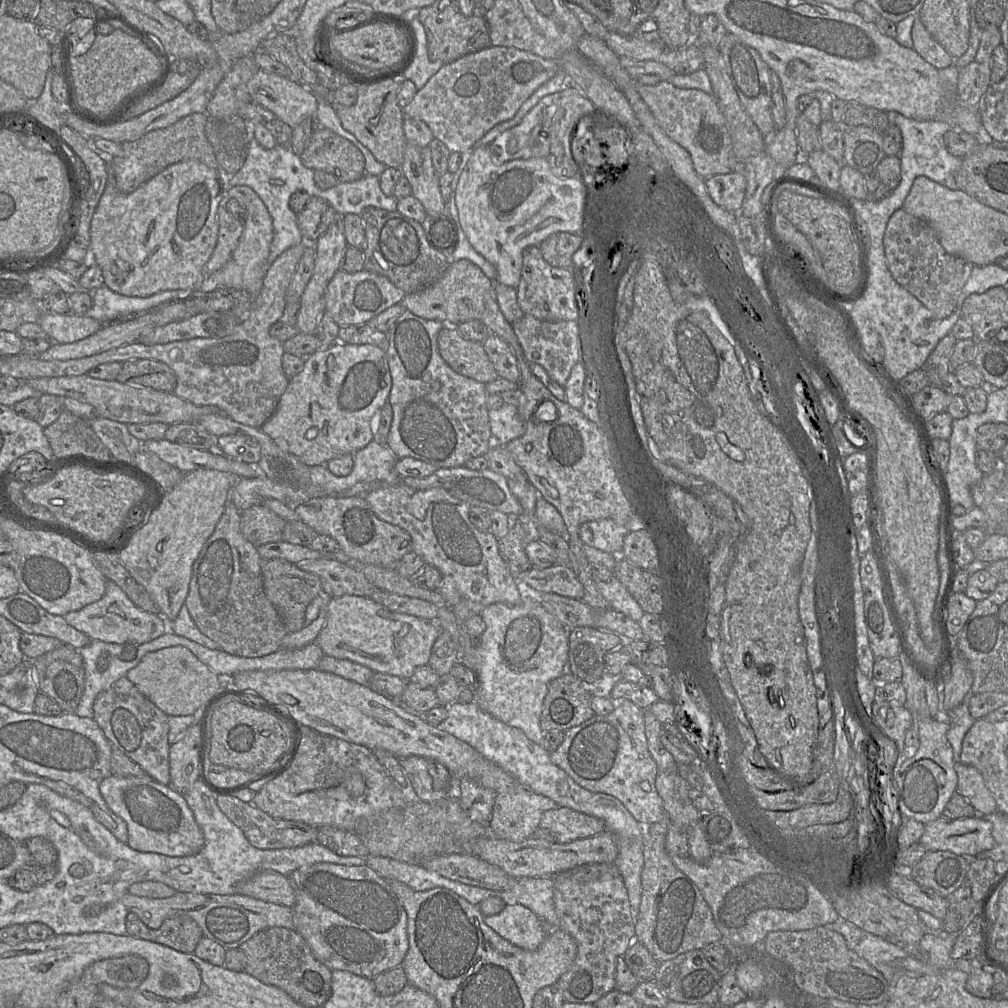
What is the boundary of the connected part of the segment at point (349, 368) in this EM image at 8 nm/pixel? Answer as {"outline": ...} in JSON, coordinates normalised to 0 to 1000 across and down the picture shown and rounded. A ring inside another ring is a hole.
{"outline":[[[334,338],[316,345],[303,355],[301,367],[287,377],[273,409],[260,422],[259,427],[301,460],[322,461],[326,456],[341,450],[350,450],[370,438],[368,417],[385,399],[388,384],[389,375],[381,346],[367,341]]]}

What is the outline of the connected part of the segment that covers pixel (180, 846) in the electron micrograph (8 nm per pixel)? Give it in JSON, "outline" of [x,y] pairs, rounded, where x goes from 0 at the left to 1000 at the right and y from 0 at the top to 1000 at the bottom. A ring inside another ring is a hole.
{"outline":[[[110,768],[99,776],[98,784],[108,803],[125,816],[126,837],[131,842],[180,850],[192,848],[201,841],[203,831],[191,806],[182,788],[169,779],[162,779],[147,769],[124,772]]]}

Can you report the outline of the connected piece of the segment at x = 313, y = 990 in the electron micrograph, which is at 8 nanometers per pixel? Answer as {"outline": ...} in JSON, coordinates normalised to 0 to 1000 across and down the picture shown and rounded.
{"outline":[[[269,920],[259,923],[236,940],[243,948],[243,965],[279,981],[296,996],[319,999],[327,990],[329,963],[313,950],[306,937],[292,922]]]}

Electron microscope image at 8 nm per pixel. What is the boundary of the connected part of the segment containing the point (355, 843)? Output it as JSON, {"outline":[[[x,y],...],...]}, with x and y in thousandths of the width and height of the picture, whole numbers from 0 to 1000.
{"outline":[[[318,819],[314,822],[314,836],[327,842],[334,848],[352,849],[362,853],[367,849],[364,839],[351,826],[328,819]]]}

